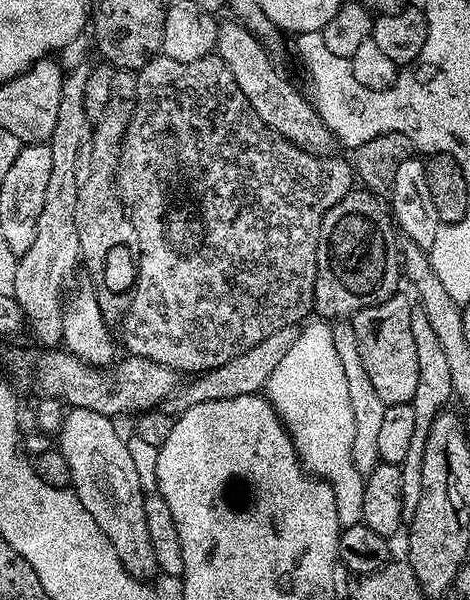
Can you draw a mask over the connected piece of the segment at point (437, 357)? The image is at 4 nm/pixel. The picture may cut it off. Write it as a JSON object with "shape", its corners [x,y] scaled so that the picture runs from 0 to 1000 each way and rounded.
{"shape":[[[896,517],[879,522],[879,555],[883,557],[883,583],[891,590],[891,643],[883,643],[879,682],[883,683],[883,723],[874,730],[874,745],[866,763],[853,772],[857,797],[857,862],[874,863],[883,857],[883,843],[891,843],[891,823],[900,803],[900,750],[909,743],[909,730],[926,697],[949,678],[947,673],[964,660],[957,612],[951,610],[943,577],[926,560],[917,538]]]}

